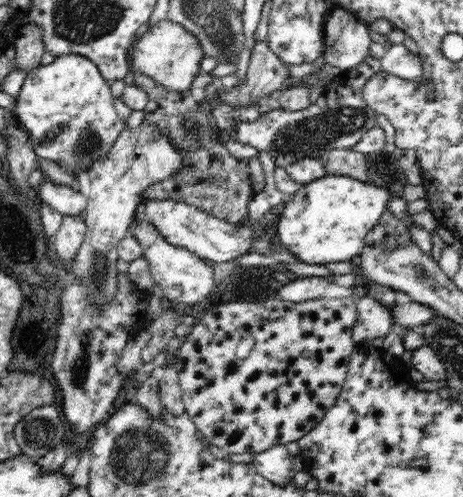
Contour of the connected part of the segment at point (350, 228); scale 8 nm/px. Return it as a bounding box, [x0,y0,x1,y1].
[276,175,390,265]

